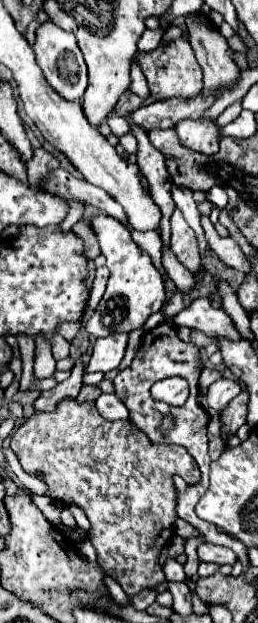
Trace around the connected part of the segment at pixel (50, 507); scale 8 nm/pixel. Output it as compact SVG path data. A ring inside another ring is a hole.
M33 495L32 500L37 505L37 507L42 511L43 515L50 523L61 523L60 515L62 511L62 505L58 504L60 502L43 495Z

